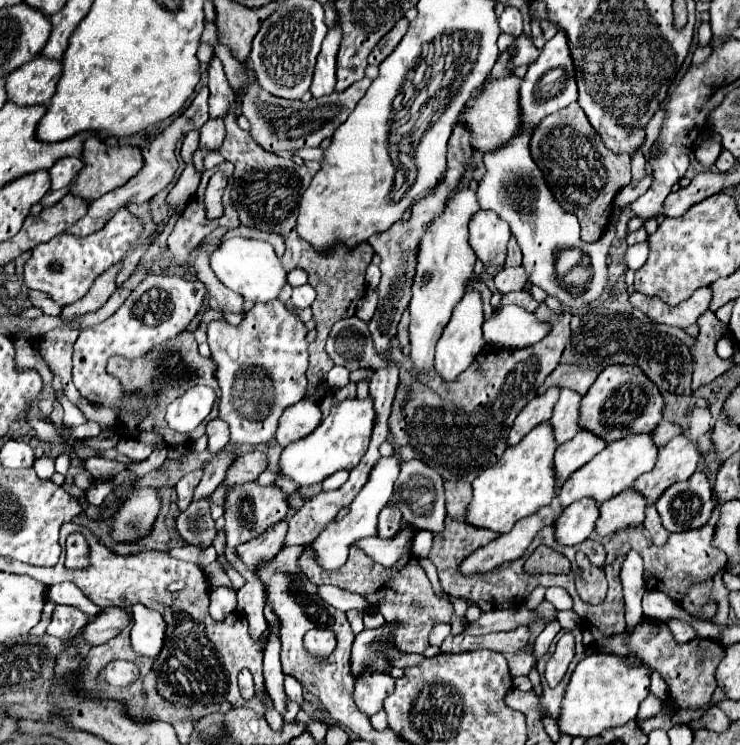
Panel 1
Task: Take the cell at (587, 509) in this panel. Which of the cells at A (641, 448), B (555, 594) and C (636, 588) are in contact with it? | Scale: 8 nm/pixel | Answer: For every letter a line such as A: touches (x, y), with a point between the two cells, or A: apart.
A: touches (582, 498)
B: apart
C: apart

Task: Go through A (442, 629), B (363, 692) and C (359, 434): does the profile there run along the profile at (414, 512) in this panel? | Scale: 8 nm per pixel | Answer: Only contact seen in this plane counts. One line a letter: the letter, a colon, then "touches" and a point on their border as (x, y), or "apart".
A: apart
B: apart
C: apart

